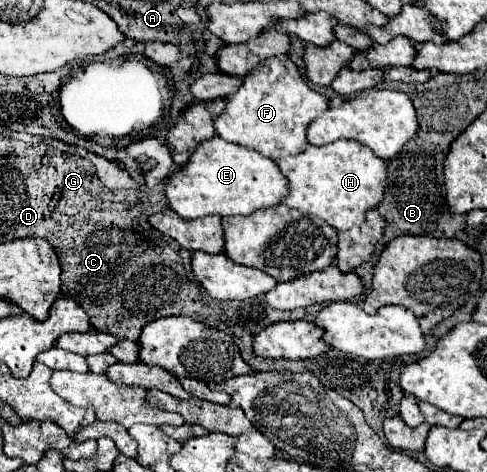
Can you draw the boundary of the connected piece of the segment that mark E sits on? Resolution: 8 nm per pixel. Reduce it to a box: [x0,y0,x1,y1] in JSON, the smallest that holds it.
[165,137,289,219]

